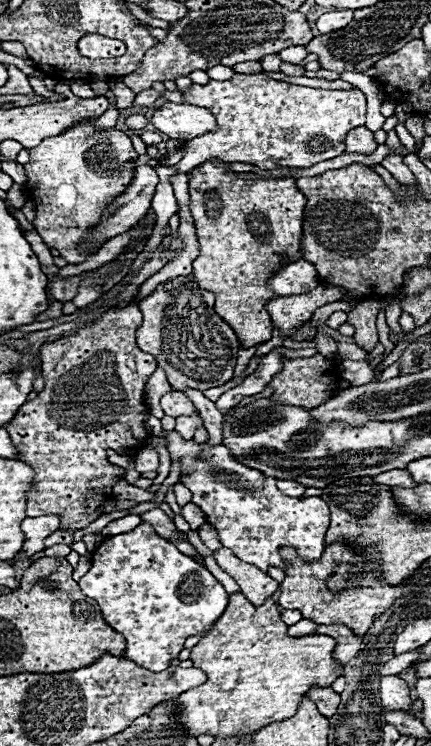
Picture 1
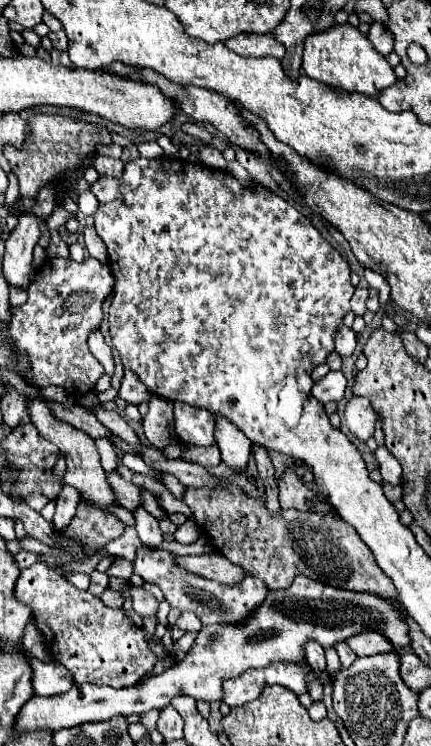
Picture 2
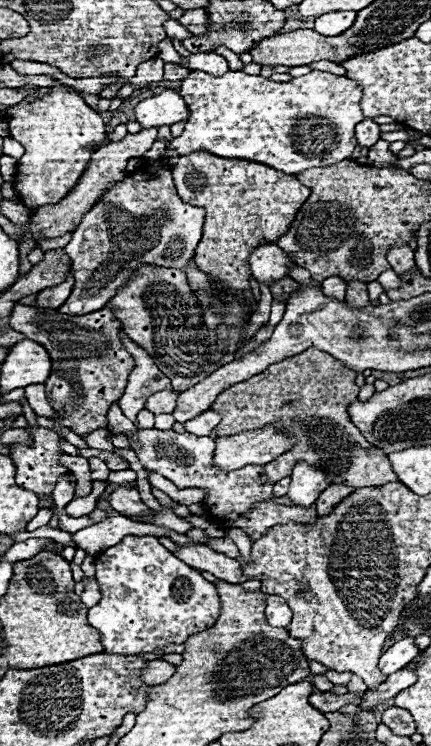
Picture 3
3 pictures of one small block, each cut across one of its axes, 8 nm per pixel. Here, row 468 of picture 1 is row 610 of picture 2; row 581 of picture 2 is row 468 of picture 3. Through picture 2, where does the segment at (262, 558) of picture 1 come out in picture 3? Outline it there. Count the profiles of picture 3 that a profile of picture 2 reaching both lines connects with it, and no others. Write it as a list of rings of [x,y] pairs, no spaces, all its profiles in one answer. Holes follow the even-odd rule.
[[[142,428],[142,430],[136,430],[132,440],[138,442],[136,456],[144,466],[144,470],[162,474],[178,488],[204,488],[206,490],[204,504],[208,512],[214,518],[218,518],[224,528],[242,528],[252,538],[252,542],[258,540],[262,532],[270,530],[274,524],[312,522],[318,516],[314,506],[296,508],[296,506],[284,506],[284,504],[268,504],[266,500],[272,498],[272,484],[266,482],[260,466],[244,466],[234,472],[218,472],[212,466],[216,444],[208,436],[195,436],[188,432],[178,433],[172,429]],[[158,456],[172,456],[172,458],[158,458]]]

